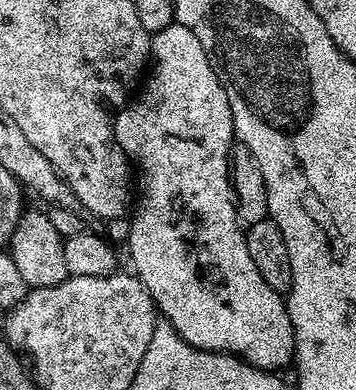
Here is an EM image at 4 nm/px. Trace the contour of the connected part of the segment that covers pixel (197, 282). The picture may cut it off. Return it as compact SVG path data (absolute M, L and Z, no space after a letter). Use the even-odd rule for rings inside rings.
M176 21L169 24L168 27L163 28L163 30L156 32L152 36L151 39L151 70L148 72L147 78L144 80L145 88L142 89L141 92L138 90L136 92L135 98L130 102L128 105L120 108L116 112L115 118L113 120L113 138L115 142L121 146L121 150L125 152L126 156L135 164L135 171L141 174L141 196L136 196L135 199L135 210L132 212L131 215L131 222L129 225L129 238L127 240L127 246L129 246L129 259L133 262L132 270L135 272L135 275L140 279L142 285L148 291L150 297L153 299L153 307L156 308L158 312L160 310L163 314L164 322L170 323L173 328L177 331L177 335L183 342L188 343L190 347L202 352L202 353L228 353L230 355L237 356L238 359L244 359L246 363L251 364L252 367L258 367L261 371L267 371L270 373L276 372L278 369L277 367L285 367L288 365L290 366L291 360L294 358L295 355L295 344L293 342L293 326L291 325L291 321L289 320L289 308L287 306L286 300L282 298L278 292L274 291L271 285L267 285L267 281L263 281L263 277L259 273L259 269L255 265L255 261L251 257L251 253L247 249L247 245L245 244L245 231L243 230L242 224L239 222L237 218L237 208L235 206L235 196L233 194L233 184L231 182L231 148L234 146L235 143L235 136L233 133L233 118L231 117L231 105L229 104L229 93L226 87L226 84L223 82L222 76L219 74L217 76L217 71L215 68L209 64L209 55L205 52L205 47L201 44L201 39L199 36L193 32L194 28L192 26L186 25L184 23L178 23Z

